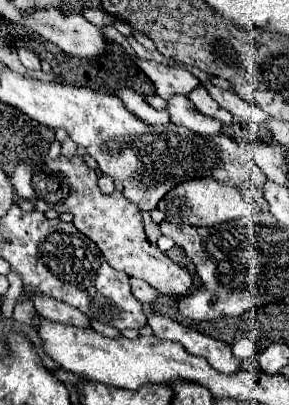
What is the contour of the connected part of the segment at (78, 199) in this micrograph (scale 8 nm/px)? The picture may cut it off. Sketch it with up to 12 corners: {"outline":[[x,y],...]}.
{"outline":[[80,155],[50,159],[70,195],[38,211],[70,211],[110,267],[164,295],[192,277],[144,233],[142,211],[118,189],[104,195]]}

